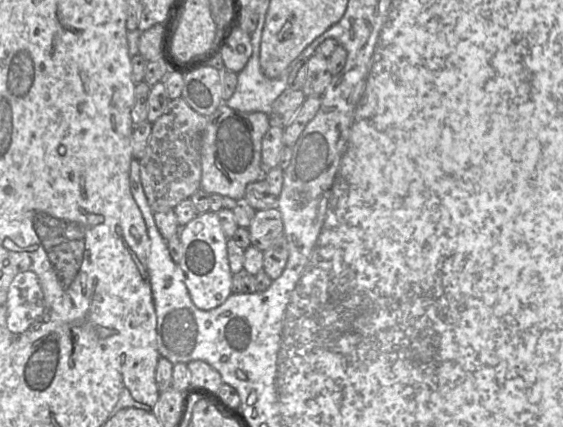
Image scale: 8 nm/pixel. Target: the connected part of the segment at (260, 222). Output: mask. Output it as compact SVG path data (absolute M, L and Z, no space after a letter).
M278 208L258 210L247 229L251 245L265 251L276 238L284 235L282 215Z

